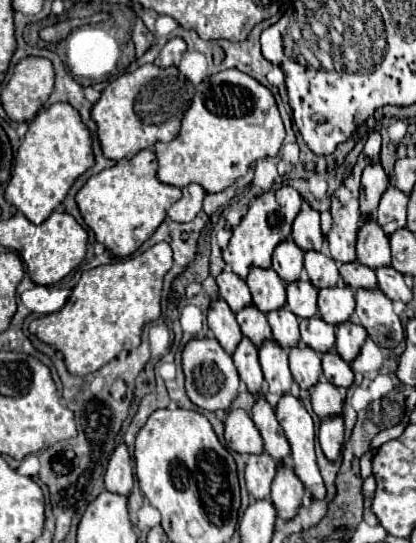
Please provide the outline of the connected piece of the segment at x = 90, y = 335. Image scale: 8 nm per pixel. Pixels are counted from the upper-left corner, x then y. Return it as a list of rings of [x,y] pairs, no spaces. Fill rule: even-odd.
[[[157,243],[131,259],[83,271],[63,309],[35,319],[29,331],[63,353],[71,375],[83,377],[95,373],[121,351],[139,347],[143,327],[161,317],[163,277],[171,267],[171,247]]]

